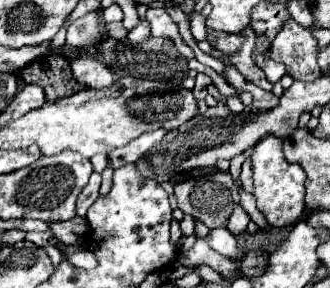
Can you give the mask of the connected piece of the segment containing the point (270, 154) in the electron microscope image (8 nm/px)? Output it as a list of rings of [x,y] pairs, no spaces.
[[[275,135],[261,139],[251,155],[253,161],[253,195],[257,199],[257,209],[267,217],[273,227],[289,227],[303,219],[305,215],[305,173],[299,165],[287,163],[283,157],[283,141]]]

